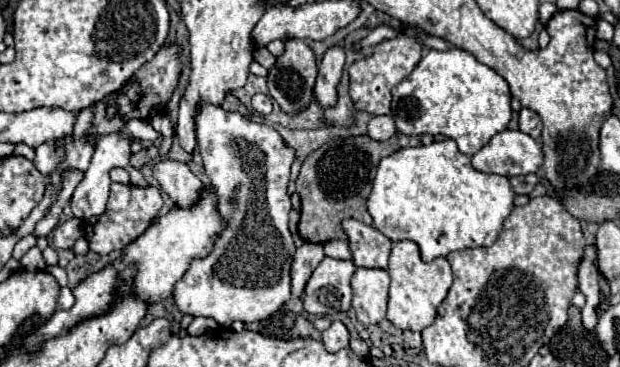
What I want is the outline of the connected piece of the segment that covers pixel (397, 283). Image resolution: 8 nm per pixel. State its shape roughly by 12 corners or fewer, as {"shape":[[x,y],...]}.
{"shape":[[416,242],[390,254],[388,320],[420,332],[452,286],[446,258]]}

